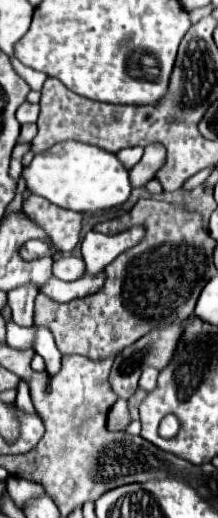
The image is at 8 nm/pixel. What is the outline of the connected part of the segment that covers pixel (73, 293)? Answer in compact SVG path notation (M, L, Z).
M85 274L83 280L75 280L75 282L63 282L63 280L51 276L49 282L41 288L41 292L57 302L69 302L73 298L93 294L93 290L99 290L99 286L103 286L103 282L105 282L105 274L99 276L97 280L89 278L89 274Z

